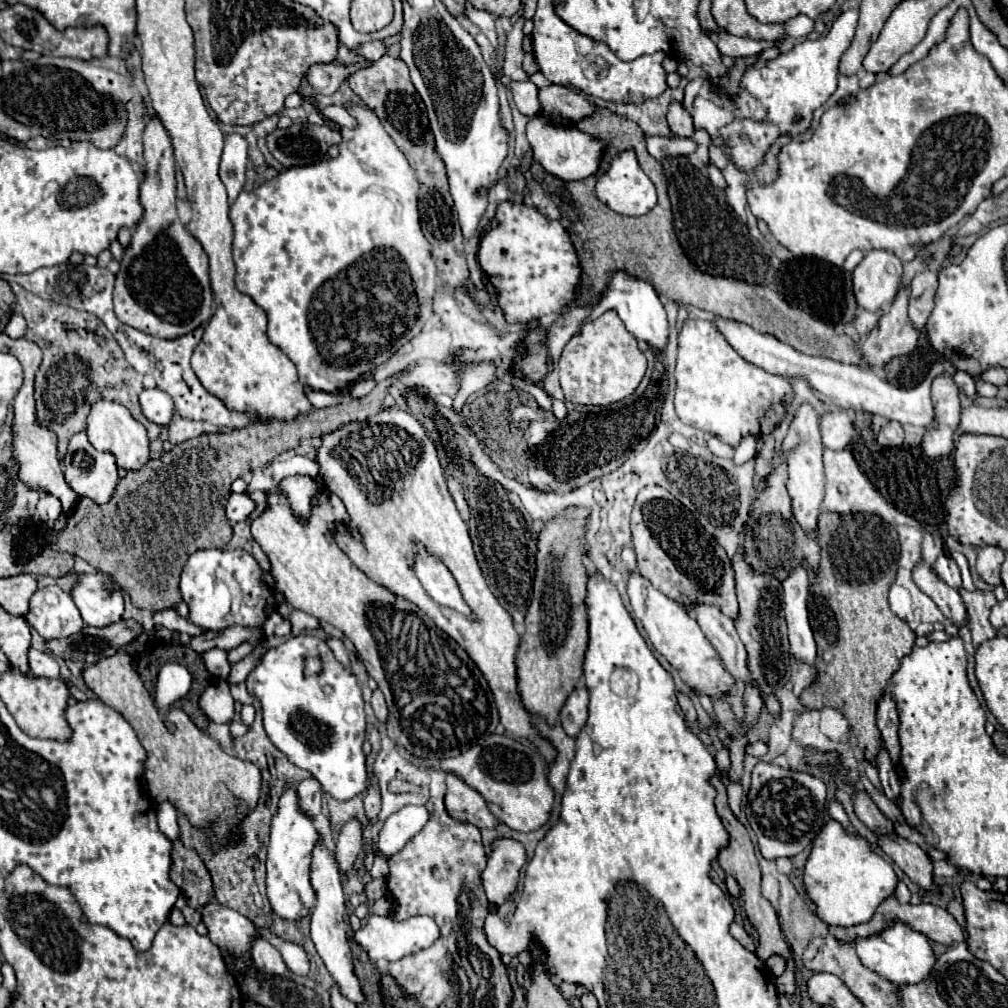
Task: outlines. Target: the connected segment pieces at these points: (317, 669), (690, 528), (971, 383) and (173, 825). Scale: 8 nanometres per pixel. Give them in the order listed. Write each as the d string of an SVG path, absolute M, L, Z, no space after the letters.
M309 656L305 660L305 676L317 676L323 672L323 664L319 656Z
M647 486L637 494L631 512L631 532L639 574L659 592L685 608L691 608L693 604L709 604L719 608L731 620L739 616L731 560L713 534L705 532L697 518L669 490Z
M955 372L955 374L951 374L951 378L953 378L955 386L957 386L961 392L965 392L965 396L967 396L967 398L971 398L971 400L977 400L977 398L979 398L977 388L975 388L975 380L973 380L969 374Z
M163 802L157 806L157 820L159 820L159 830L171 838L171 840L181 840L181 830L179 830L179 824L177 824L177 810L169 804L169 802Z

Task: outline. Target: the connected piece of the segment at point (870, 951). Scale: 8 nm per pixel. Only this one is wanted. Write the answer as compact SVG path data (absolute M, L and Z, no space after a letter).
M895 922L891 928L883 930L877 936L859 938L855 942L855 950L857 950L857 956L863 962L863 966L867 966L875 974L879 974L881 978L885 978L897 986L923 982L929 976L929 972L937 960L931 942L923 934L905 926L903 922Z

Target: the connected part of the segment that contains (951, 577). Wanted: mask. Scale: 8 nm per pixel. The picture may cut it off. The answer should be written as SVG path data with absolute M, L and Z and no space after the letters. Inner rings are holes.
M939 556L935 560L935 564L931 566L931 570L937 574L937 578L941 582L945 582L947 586L959 590L961 588L961 572L959 572L959 566L955 564L953 558L949 556Z

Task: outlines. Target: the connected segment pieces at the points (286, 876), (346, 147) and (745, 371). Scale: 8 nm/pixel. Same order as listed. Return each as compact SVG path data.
M285 784L279 808L271 820L271 842L267 848L267 896L281 918L299 920L315 904L315 890L311 886L311 852L319 838L313 818L299 806L297 788L293 784Z
M345 102L343 104L347 112L357 120L355 128L341 128L341 142L339 142L339 156L329 158L323 162L317 162L313 166L293 166L283 172L279 172L273 180L257 186L251 192L241 192L231 206L231 222L235 228L235 242L233 242L233 260L237 266L237 290L255 298L255 302L265 310L267 314L267 336L269 340L279 346L297 366L299 382L309 388L319 388L323 392L341 392L343 388L349 388L361 378L371 376L371 370L391 358L405 342L409 342L417 332L421 332L423 324L433 314L433 294L437 288L437 272L435 262L431 256L431 244L423 236L421 222L419 222L419 210L417 210L417 192L419 182L415 176L415 170L409 166L403 152L395 146L393 138L385 132L383 124L379 122L377 114L367 108L365 104Z
M687 320L679 332L679 354L675 368L675 412L679 420L697 430L719 436L731 448L747 436L769 436L787 418L793 402L793 386L785 378L763 374L757 366L743 362L715 330L709 320Z

